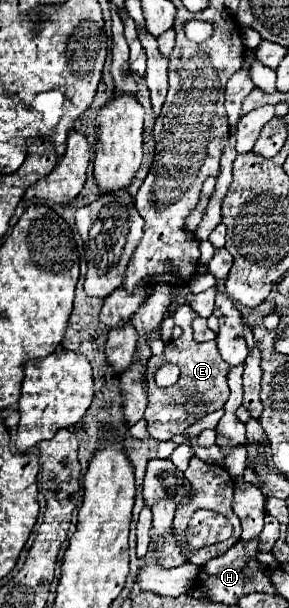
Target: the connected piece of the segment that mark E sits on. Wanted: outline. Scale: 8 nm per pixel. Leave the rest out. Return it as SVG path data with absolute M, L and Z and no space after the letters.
M188 305L178 307L178 311L174 313L174 323L178 327L182 327L182 335L176 341L170 341L164 349L162 359L168 363L174 363L180 367L180 379L176 385L172 387L158 387L154 383L154 369L152 369L152 361L148 365L148 407L144 413L146 419L146 427L152 439L156 441L168 441L174 435L182 435L186 427L190 427L194 421L198 421L200 417L218 411L224 407L224 403L228 401L228 385L226 385L226 373L228 367L216 347L216 341L208 341L208 343L196 343L192 337L192 319L196 315L190 311Z

